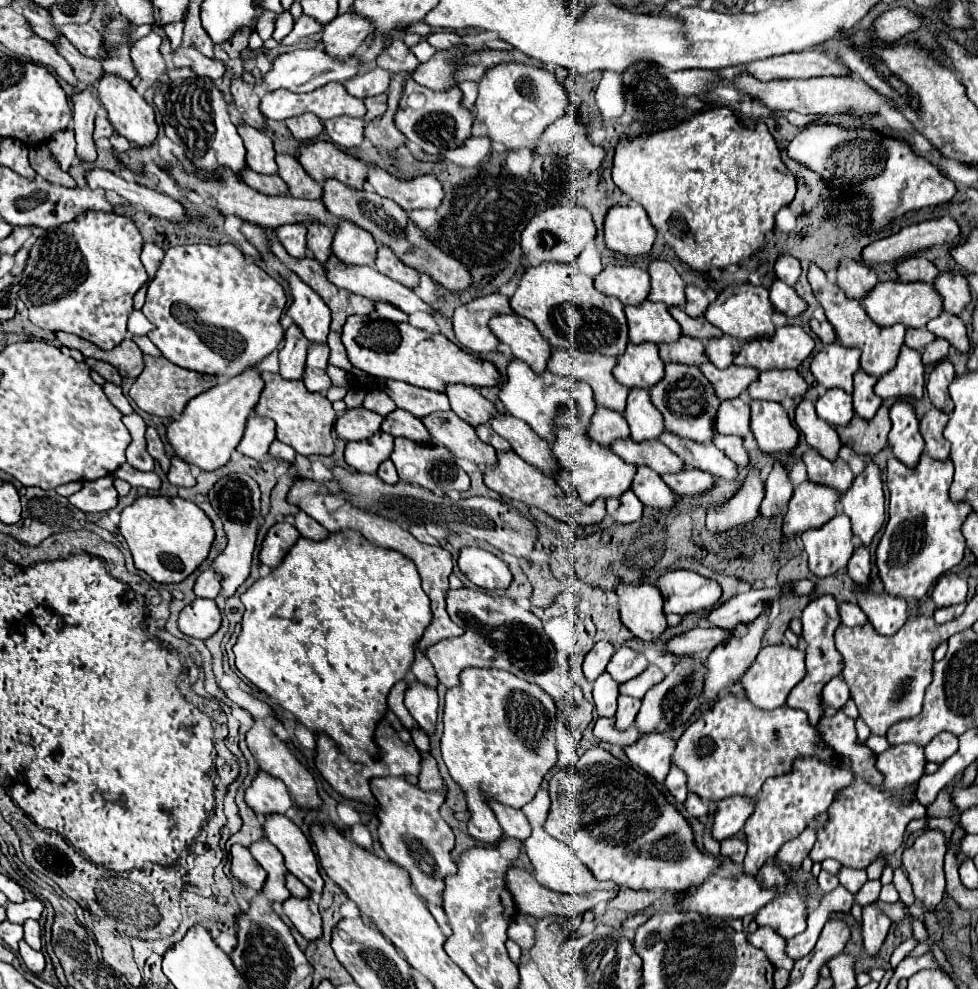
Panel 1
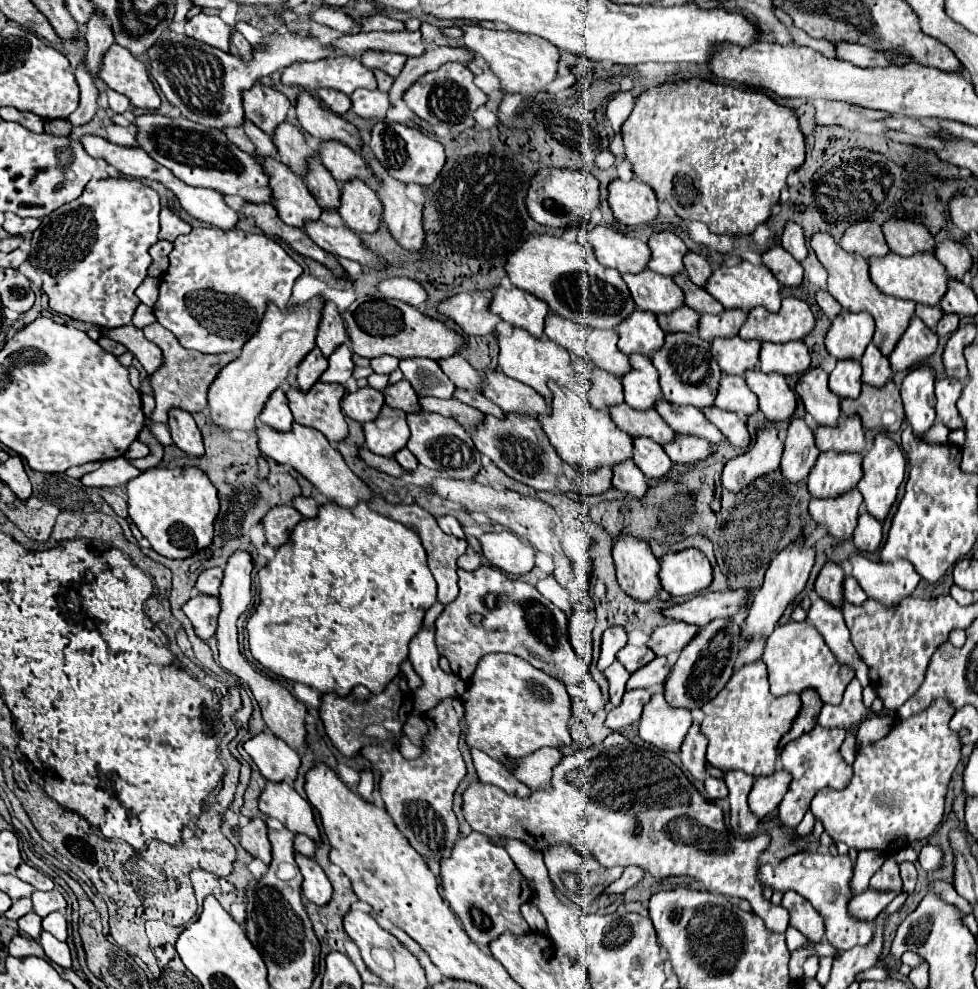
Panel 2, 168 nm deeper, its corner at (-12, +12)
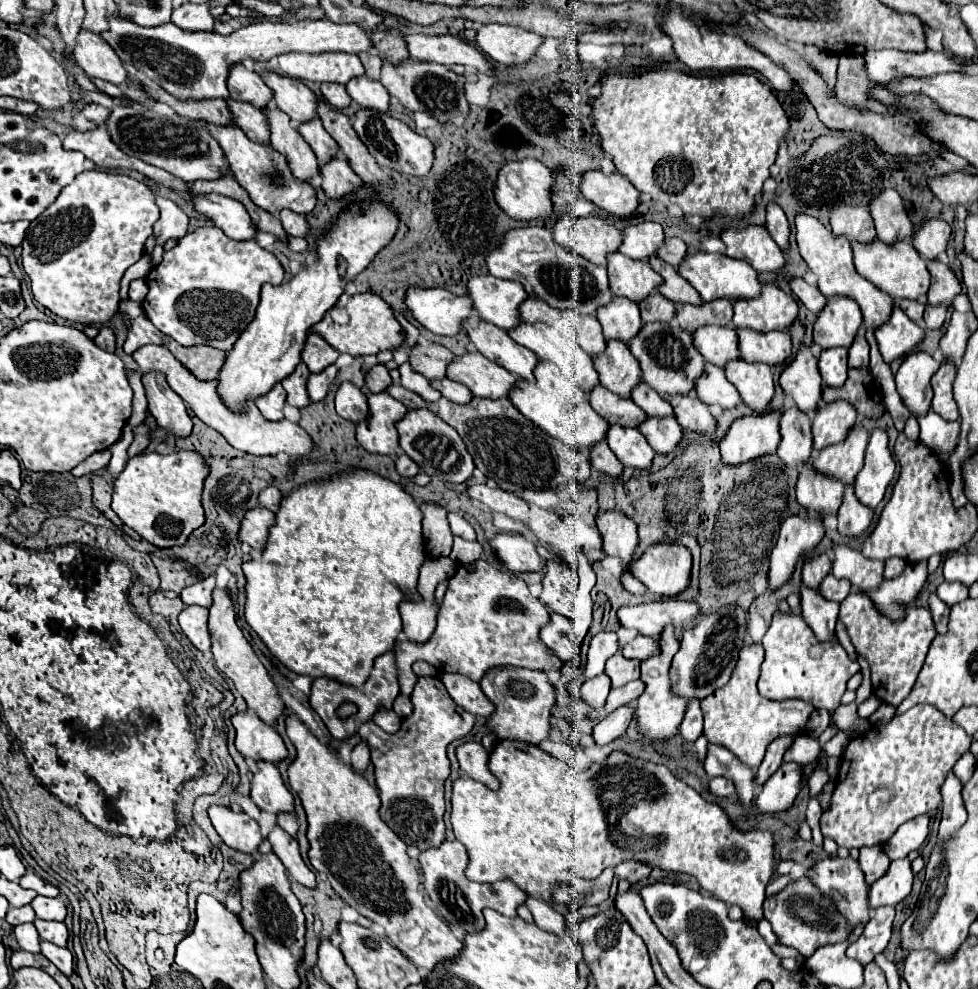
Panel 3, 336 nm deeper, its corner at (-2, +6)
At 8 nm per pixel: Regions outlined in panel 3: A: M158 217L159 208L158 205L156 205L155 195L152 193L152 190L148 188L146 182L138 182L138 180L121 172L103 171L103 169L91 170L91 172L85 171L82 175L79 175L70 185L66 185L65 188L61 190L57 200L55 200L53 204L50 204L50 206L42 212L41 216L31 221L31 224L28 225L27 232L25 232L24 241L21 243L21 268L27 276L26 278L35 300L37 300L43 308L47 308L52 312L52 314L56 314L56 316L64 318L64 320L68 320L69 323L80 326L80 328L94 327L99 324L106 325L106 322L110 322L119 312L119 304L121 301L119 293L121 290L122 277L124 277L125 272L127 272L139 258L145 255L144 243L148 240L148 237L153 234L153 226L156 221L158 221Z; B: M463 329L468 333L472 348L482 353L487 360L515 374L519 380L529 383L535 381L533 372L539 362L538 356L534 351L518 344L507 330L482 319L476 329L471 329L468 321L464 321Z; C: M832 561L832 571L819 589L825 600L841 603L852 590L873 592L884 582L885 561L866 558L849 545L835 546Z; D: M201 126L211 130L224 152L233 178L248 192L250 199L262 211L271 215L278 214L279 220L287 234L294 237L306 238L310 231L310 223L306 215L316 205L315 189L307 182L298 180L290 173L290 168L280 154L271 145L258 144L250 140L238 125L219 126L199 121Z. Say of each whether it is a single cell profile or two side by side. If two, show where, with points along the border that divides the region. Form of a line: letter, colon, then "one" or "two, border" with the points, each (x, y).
A: one
B: one
C: two, border (830, 573), (838, 578), (847, 579), (853, 589)
D: two, border (278, 214), (287, 208), (305, 215)

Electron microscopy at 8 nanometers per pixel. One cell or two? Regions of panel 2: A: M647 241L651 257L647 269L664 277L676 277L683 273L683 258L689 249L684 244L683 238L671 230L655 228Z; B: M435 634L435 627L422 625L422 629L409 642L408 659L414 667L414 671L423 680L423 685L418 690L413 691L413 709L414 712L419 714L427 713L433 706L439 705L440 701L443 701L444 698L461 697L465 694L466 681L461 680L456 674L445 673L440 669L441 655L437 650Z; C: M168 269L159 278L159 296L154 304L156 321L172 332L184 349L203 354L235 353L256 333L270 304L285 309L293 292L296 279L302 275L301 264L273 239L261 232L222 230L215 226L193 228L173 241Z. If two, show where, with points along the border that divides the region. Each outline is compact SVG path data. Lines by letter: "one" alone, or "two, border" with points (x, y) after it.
A: one
B: one
C: one

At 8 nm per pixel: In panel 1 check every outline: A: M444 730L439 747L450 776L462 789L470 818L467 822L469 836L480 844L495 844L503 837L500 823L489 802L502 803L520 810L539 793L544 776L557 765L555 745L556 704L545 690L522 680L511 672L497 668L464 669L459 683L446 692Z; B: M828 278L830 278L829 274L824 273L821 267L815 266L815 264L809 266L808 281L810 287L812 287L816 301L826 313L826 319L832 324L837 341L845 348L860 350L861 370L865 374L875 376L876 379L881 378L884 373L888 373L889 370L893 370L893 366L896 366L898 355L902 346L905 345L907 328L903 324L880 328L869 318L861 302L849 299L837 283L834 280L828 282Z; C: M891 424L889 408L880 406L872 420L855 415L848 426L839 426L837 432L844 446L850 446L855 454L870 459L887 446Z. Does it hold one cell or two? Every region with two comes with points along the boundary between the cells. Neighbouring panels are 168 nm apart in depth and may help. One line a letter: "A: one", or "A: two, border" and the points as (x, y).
A: one
B: one
C: one

